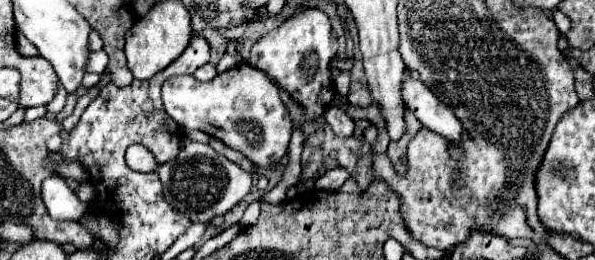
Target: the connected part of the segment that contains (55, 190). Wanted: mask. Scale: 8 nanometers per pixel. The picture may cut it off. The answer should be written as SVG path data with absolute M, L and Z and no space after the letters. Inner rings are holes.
M61 176L45 178L41 194L51 218L79 220L79 216L87 210L87 206L81 204L77 194L67 186L67 182Z

